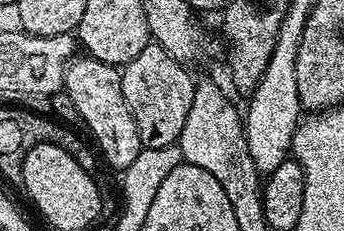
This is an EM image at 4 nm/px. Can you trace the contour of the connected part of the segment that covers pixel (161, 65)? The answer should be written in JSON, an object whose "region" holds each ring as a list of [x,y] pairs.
{"region":[[[148,41],[145,49],[122,68],[121,89],[133,113],[133,121],[137,121],[137,137],[141,137],[143,148],[165,149],[165,145],[178,144],[181,129],[185,129],[185,117],[189,117],[193,105],[196,85],[185,68],[154,41]]]}

